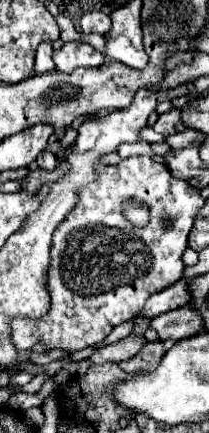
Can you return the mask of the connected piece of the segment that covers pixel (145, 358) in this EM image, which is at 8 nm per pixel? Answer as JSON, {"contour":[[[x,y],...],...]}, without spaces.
{"contour":[[[157,341],[157,343],[145,343],[141,347],[141,351],[137,355],[133,355],[127,361],[121,361],[121,369],[125,373],[135,373],[139,369],[151,369],[155,365],[159,365],[159,357],[163,357],[163,353],[167,351],[167,347],[171,345],[171,341]]]}

